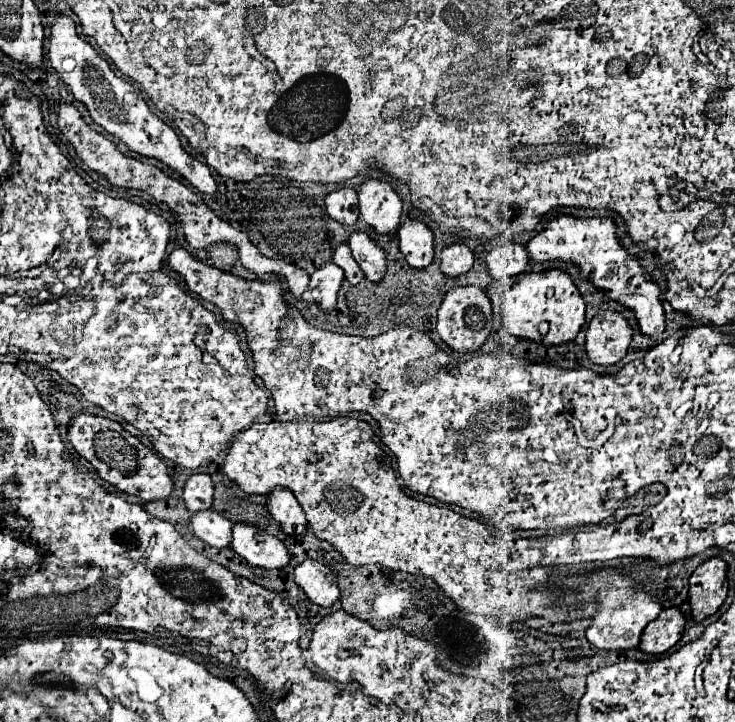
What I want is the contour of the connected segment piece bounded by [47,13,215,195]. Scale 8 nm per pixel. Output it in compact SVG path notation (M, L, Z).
M63 13L55 15L55 23L51 25L47 55L49 55L51 67L71 87L75 99L85 103L85 107L89 109L93 121L99 123L107 133L121 139L129 149L133 149L141 155L155 157L155 159L163 161L173 171L181 173L201 193L207 193L207 195L215 193L215 181L213 181L211 169L203 161L189 155L181 147L181 141L179 141L177 133L165 121L161 121L157 115L151 113L151 109L147 107L141 91L135 85L121 79L111 69L107 59L103 59L87 41L79 39L75 23L73 23L71 17L67 17Z

